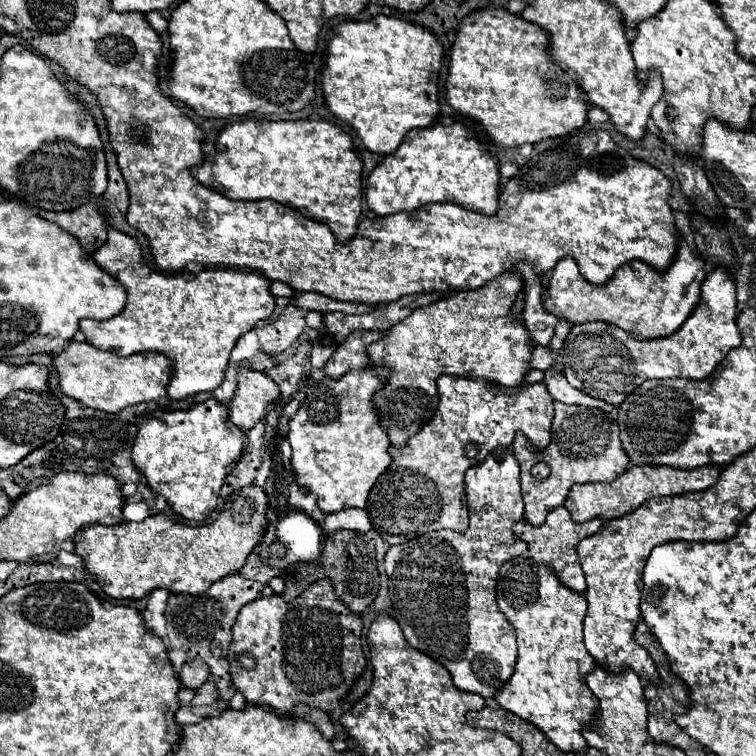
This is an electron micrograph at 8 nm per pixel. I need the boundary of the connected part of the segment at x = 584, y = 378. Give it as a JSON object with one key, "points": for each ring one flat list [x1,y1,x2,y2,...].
{"points":[[715,267,701,285,701,299,697,307,689,319,669,337,637,341,625,335,623,329,609,323,573,325,563,347,563,373,575,389,611,405,621,405,623,399,633,393,645,379,707,379,723,361,723,357,741,345,741,335,735,323,735,305,735,283,731,275,725,267]]}

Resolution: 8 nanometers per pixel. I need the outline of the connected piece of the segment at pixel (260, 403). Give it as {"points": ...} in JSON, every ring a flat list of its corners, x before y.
{"points":[[239,369,237,391,227,409,229,417,243,431,251,429,265,415,265,403,279,397,277,383,267,373,253,373,253,369]]}

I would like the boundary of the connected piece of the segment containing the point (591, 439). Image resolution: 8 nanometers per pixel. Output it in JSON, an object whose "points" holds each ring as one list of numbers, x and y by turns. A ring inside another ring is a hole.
{"points":[[555,403,555,419,553,419,553,435,551,443,545,449,535,449,523,433,515,435,513,455,521,467,521,493,525,509,525,519,539,527,545,517,565,503,569,489,581,483,611,483,617,479,627,467,629,457,621,449,617,413,607,413,607,409,589,409,579,405],[535,463,547,463,551,467,551,475,545,481,535,481,531,477,531,467]]}

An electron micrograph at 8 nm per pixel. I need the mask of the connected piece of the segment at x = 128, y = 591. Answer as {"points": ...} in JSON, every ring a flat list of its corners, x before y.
{"points":[[243,487,233,493,231,501,231,513,229,507,225,507,219,517,211,525,183,525,177,521,171,521,165,515,151,515,139,523,117,523,115,527,85,527,75,533,75,553,83,559,85,569,95,577,95,581,101,585,101,589,115,599,141,599,153,589,169,589,171,593,189,593,199,595,205,593,215,581,237,573,247,555,253,551,253,547,261,541,265,533,265,513,267,513,267,495,259,487]]}

